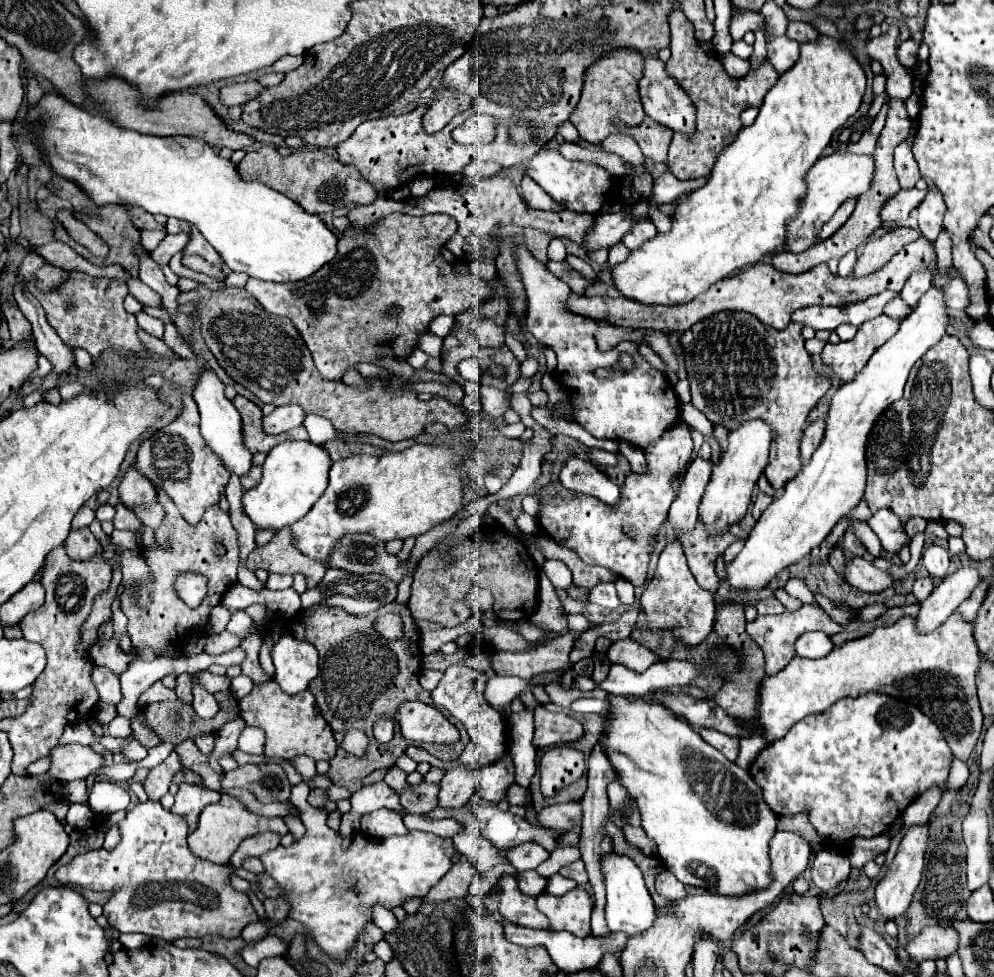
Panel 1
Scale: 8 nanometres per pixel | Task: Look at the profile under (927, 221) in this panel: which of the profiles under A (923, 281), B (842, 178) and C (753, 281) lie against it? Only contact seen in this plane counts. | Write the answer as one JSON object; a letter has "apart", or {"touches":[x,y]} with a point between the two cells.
{"A":"apart","B":"apart","C":{"touches":[927,239]}}

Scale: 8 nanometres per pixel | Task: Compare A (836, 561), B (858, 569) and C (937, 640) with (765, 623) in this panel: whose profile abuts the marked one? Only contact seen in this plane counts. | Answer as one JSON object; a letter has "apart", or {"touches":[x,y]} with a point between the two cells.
{"A":"apart","B":"apart","C":{"touches":[783,668]}}

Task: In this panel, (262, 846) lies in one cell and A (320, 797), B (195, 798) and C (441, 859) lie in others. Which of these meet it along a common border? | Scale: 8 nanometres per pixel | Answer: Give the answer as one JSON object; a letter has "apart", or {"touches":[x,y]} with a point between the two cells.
{"A":"apart","B":"apart","C":{"touches":[269,850]}}

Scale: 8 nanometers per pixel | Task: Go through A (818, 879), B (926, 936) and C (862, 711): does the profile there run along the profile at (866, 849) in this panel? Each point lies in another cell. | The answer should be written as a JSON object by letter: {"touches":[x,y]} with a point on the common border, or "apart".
{"A":{"touches":[848,858]},"B":"apart","C":{"touches":[862,836]}}

